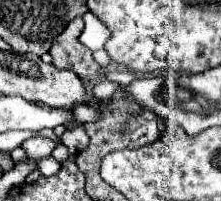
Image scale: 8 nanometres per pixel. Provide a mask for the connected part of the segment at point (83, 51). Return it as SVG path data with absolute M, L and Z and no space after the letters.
M73 18L67 28L53 40L49 54L53 56L55 66L95 80L101 76L101 66L93 60L91 50L79 42L81 32L83 18Z

